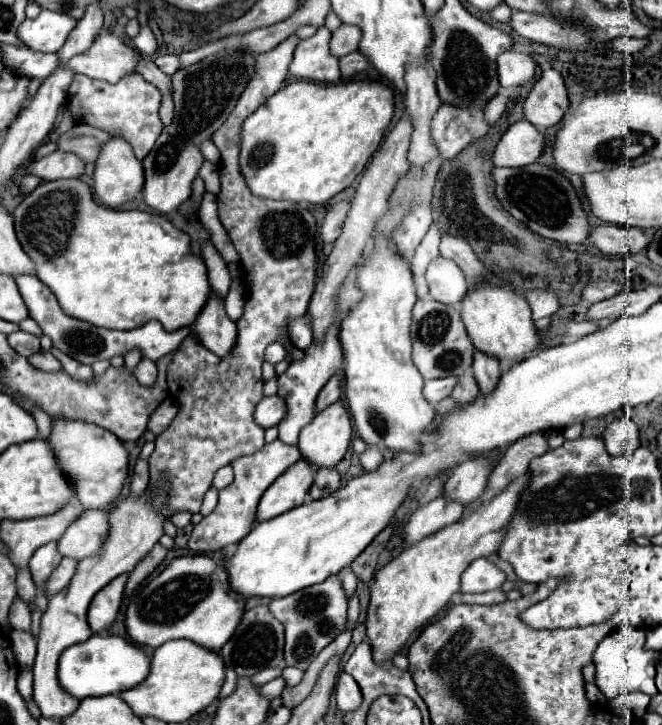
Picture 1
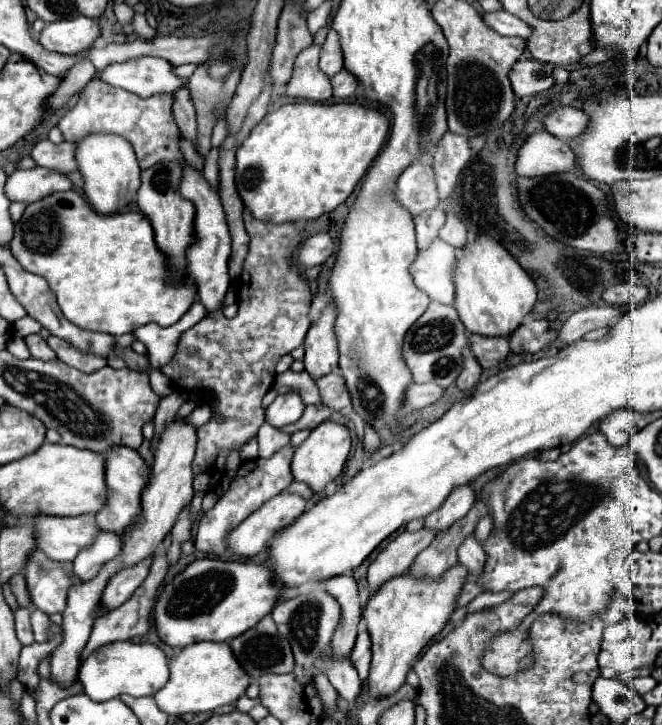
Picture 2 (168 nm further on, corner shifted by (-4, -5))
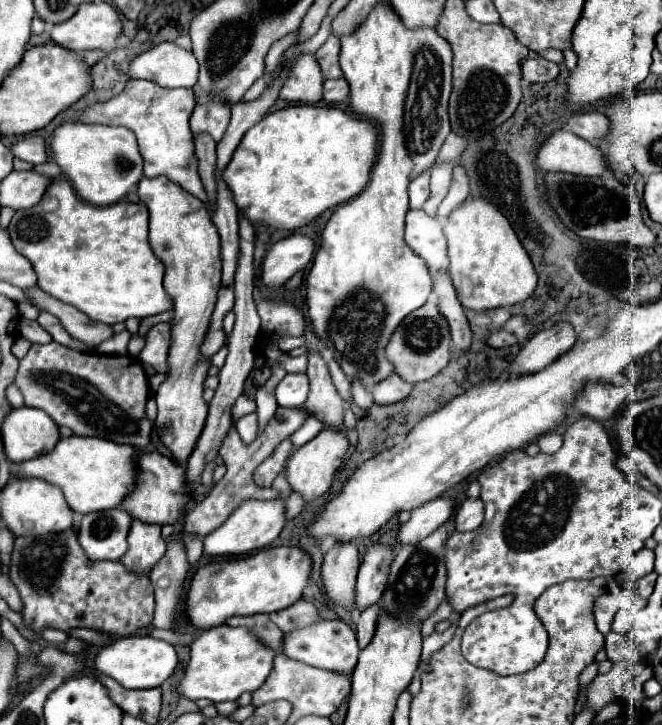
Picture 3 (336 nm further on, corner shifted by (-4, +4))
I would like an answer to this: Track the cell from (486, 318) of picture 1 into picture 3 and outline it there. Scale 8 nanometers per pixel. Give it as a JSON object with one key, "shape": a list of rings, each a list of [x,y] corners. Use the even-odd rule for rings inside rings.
{"shape":[[[481,196],[465,200],[447,216],[443,232],[449,244],[449,274],[465,308],[489,310],[493,306],[513,306],[533,294],[537,274],[531,258],[505,214],[493,202]]]}

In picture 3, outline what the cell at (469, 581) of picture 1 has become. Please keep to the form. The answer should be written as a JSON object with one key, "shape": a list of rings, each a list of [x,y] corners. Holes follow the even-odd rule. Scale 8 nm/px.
{"shape":[[[465,498],[455,510],[455,528],[461,532],[477,530],[483,522],[483,502],[481,498]]]}

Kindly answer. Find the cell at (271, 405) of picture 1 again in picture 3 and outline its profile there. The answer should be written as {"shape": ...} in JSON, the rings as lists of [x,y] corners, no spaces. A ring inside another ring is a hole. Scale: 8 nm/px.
{"shape":[[[287,374],[275,390],[277,404],[283,408],[299,408],[301,402],[305,402],[307,394],[309,394],[307,374]]]}

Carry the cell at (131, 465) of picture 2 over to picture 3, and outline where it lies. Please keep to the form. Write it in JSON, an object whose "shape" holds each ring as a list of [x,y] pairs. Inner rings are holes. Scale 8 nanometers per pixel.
{"shape":[[[143,452],[139,454],[139,474],[135,490],[123,500],[119,508],[129,510],[129,514],[141,522],[153,522],[153,524],[175,524],[185,506],[189,504],[189,484],[185,476],[185,466],[179,466],[167,456],[161,456],[159,452]]]}

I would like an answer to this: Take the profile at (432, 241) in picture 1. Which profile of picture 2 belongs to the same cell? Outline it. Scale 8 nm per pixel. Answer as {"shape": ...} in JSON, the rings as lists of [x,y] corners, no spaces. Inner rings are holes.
{"shape":[[[441,209],[427,211],[425,215],[415,219],[419,251],[425,251],[425,249],[431,247],[431,243],[439,237],[439,231],[441,231],[443,225],[445,225],[445,213]]]}

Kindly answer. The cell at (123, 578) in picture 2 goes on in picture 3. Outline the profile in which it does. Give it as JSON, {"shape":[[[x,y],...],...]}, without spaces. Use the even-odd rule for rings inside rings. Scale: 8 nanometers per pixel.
{"shape":[[[133,520],[127,542],[129,550],[121,558],[121,562],[139,574],[151,572],[151,568],[163,558],[167,550],[167,544],[161,536],[161,526],[145,524],[141,520]]]}

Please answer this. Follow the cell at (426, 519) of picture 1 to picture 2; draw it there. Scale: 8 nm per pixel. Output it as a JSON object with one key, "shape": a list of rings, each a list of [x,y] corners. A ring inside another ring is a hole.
{"shape":[[[419,529],[419,531],[403,531],[399,533],[381,553],[379,557],[369,565],[367,581],[369,581],[369,591],[375,593],[387,579],[397,577],[405,573],[415,557],[429,547],[429,543],[435,539],[437,531],[431,529]]]}

